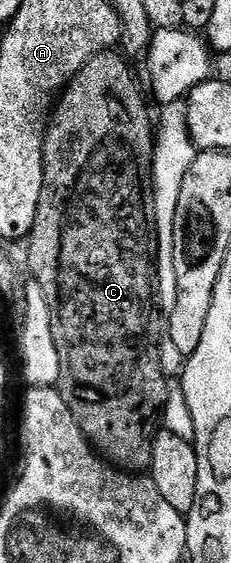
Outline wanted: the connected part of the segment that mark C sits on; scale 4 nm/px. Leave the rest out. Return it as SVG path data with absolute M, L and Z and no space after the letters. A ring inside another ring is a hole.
M115 49L103 50L84 65L82 72L78 72L78 76L74 76L59 95L44 134L44 187L38 200L38 212L34 216L34 228L28 233L26 245L31 277L42 288L42 292L46 292L48 307L52 310L54 344L57 345L58 359L61 360L58 389L66 408L70 408L74 420L89 442L111 465L124 472L144 472L152 465L152 439L158 433L158 423L168 399L170 378L164 375L167 374L166 367L160 361L159 346L166 334L162 294L172 290L172 273L165 243L163 246L160 242L155 204L152 202L152 153L156 151L154 114L148 111L127 61L129 59Z

